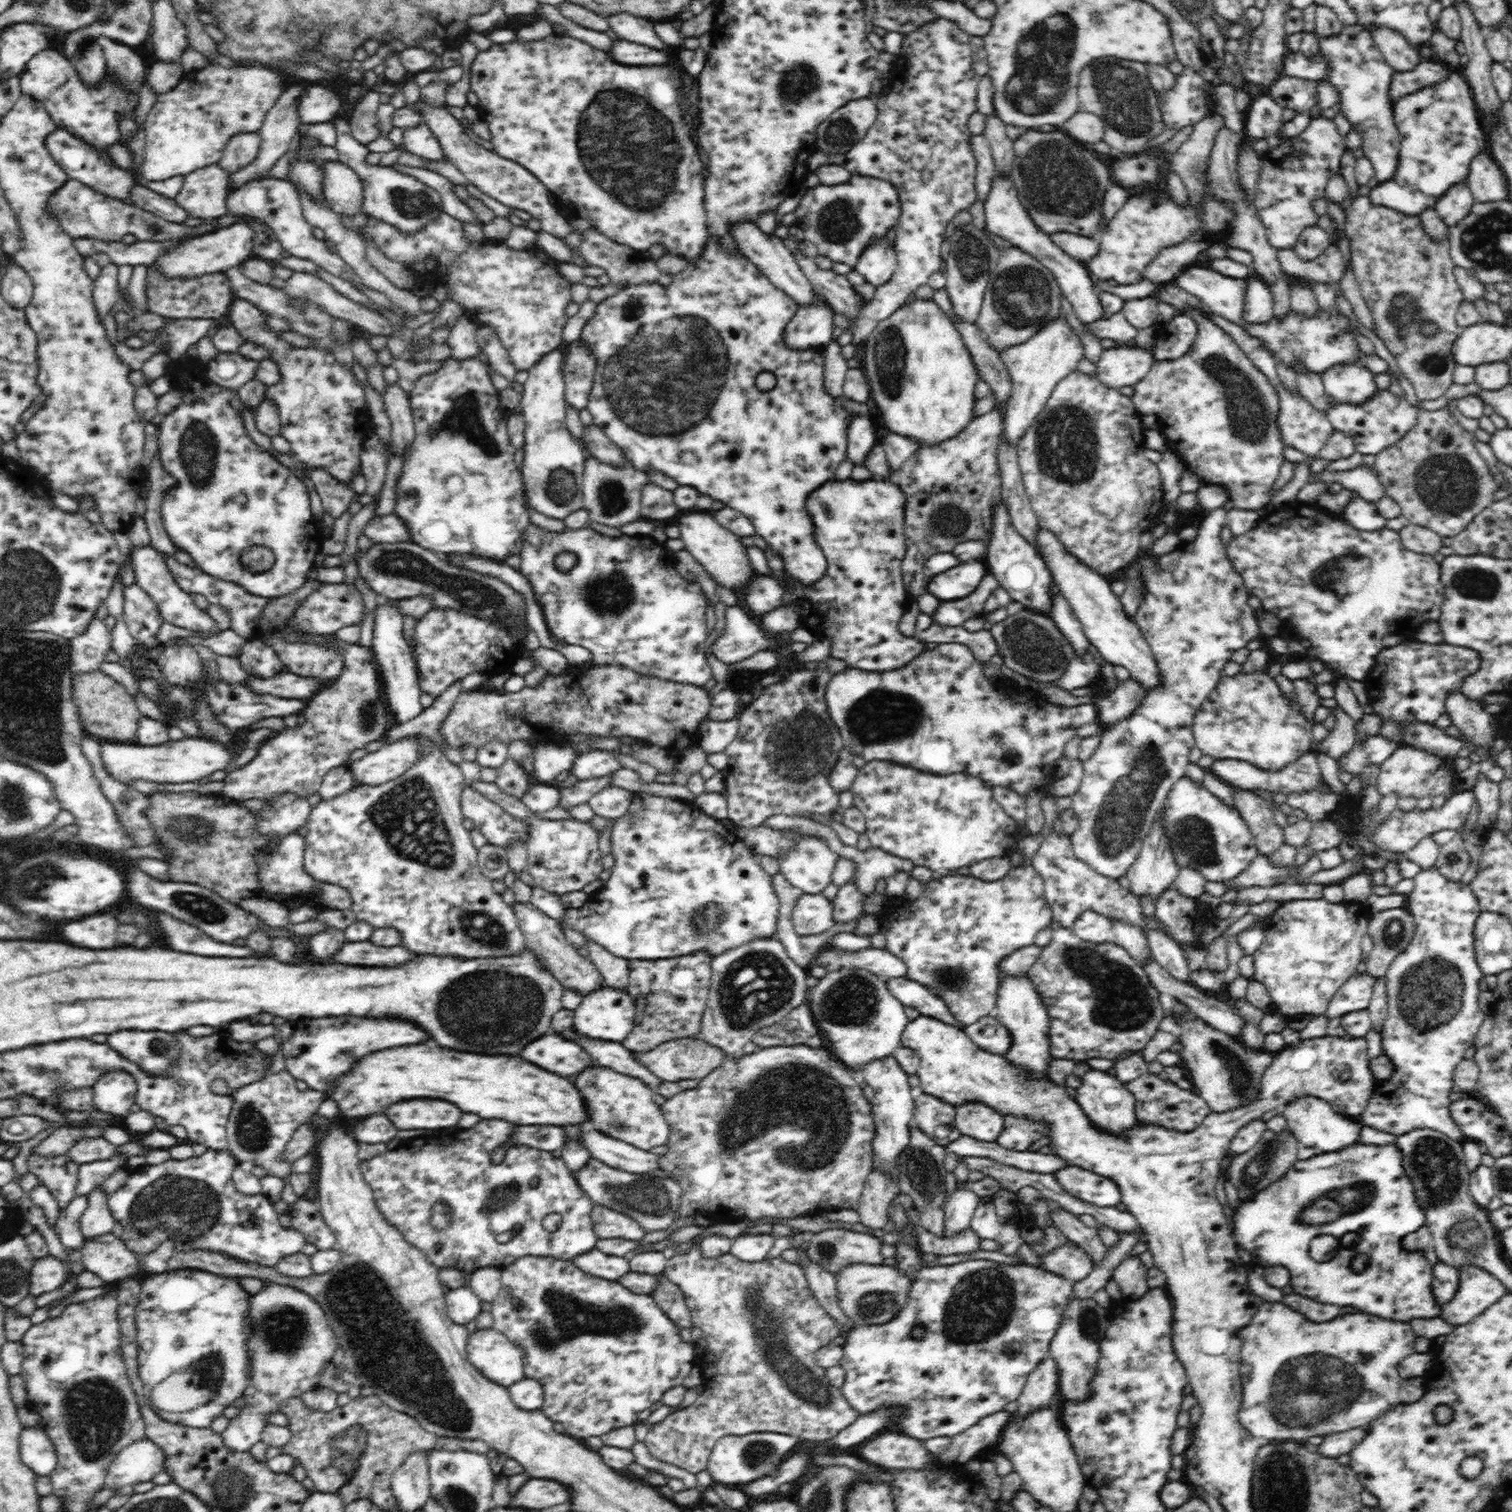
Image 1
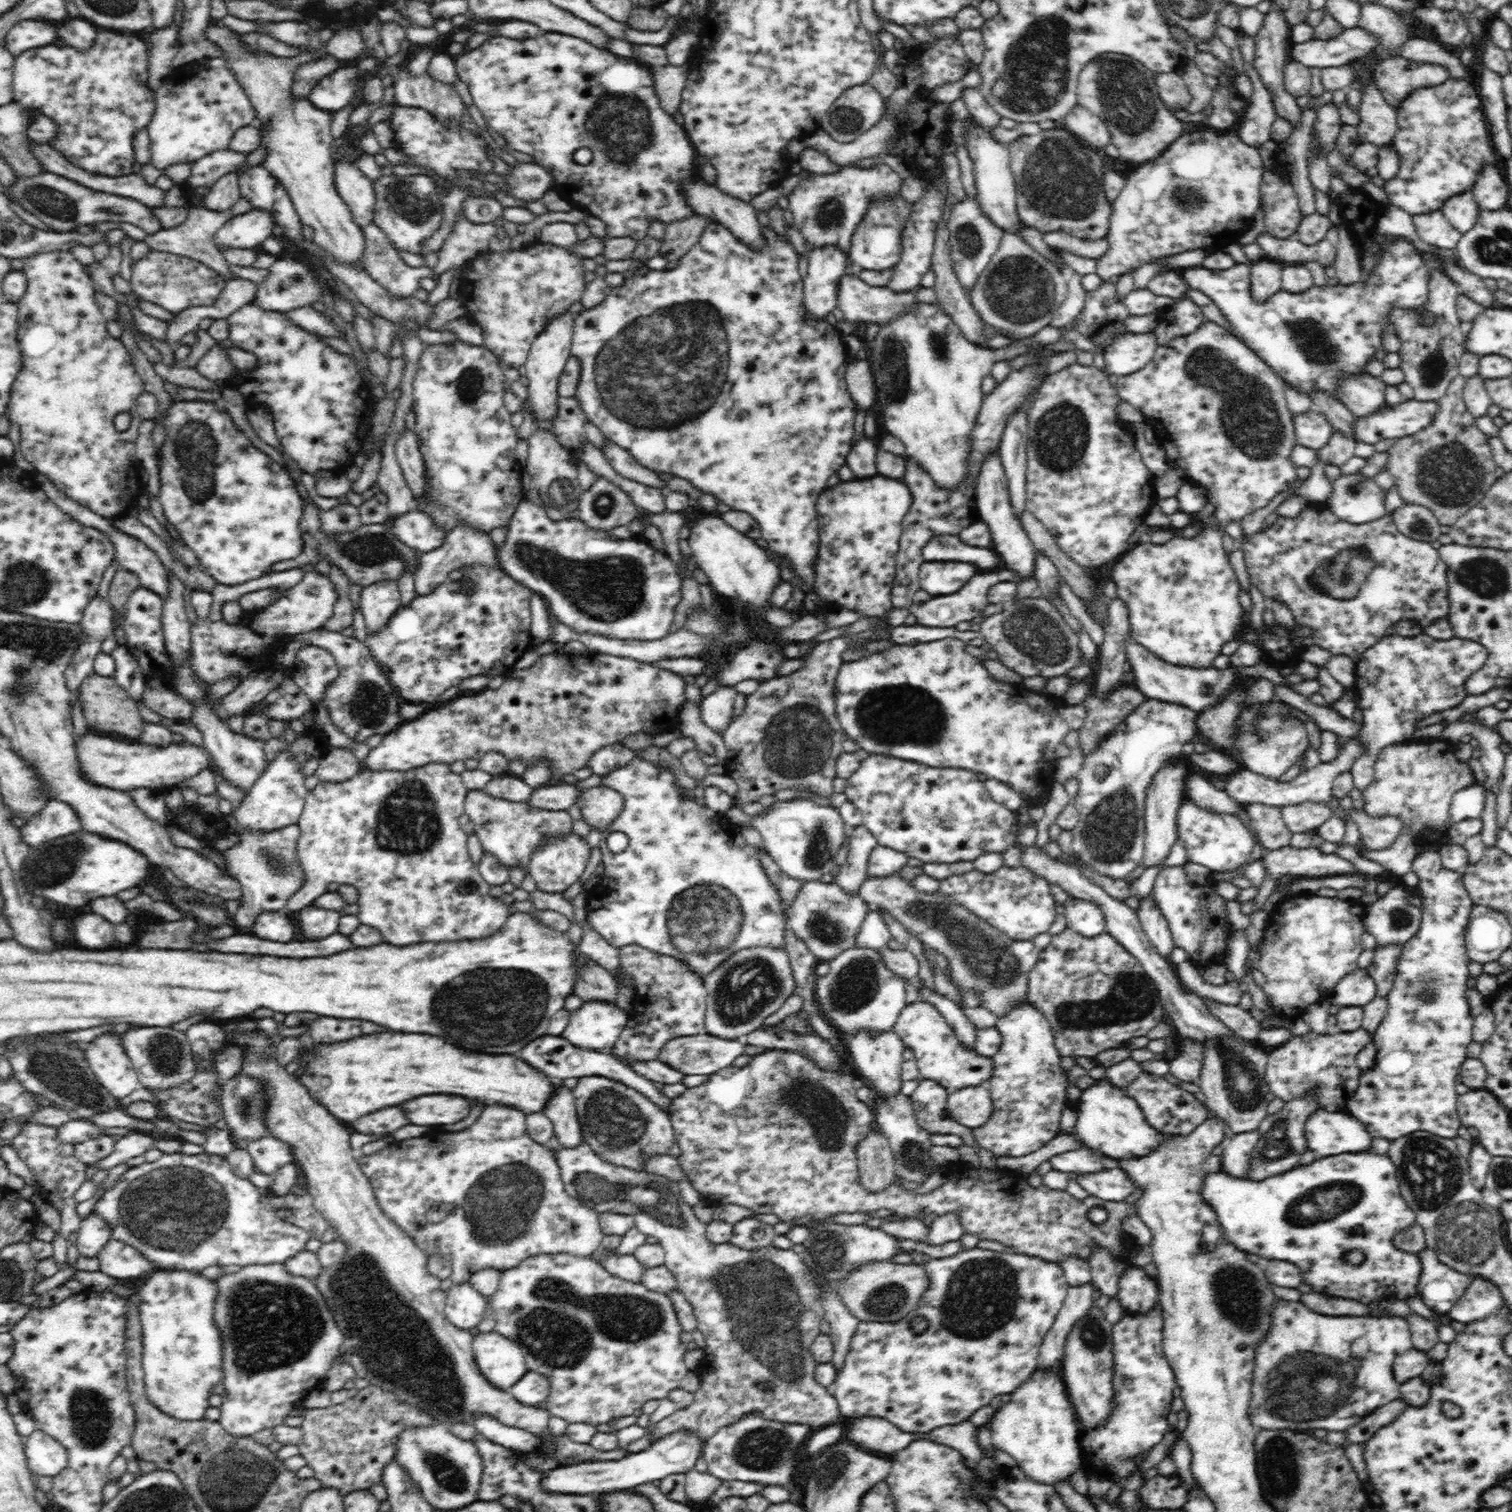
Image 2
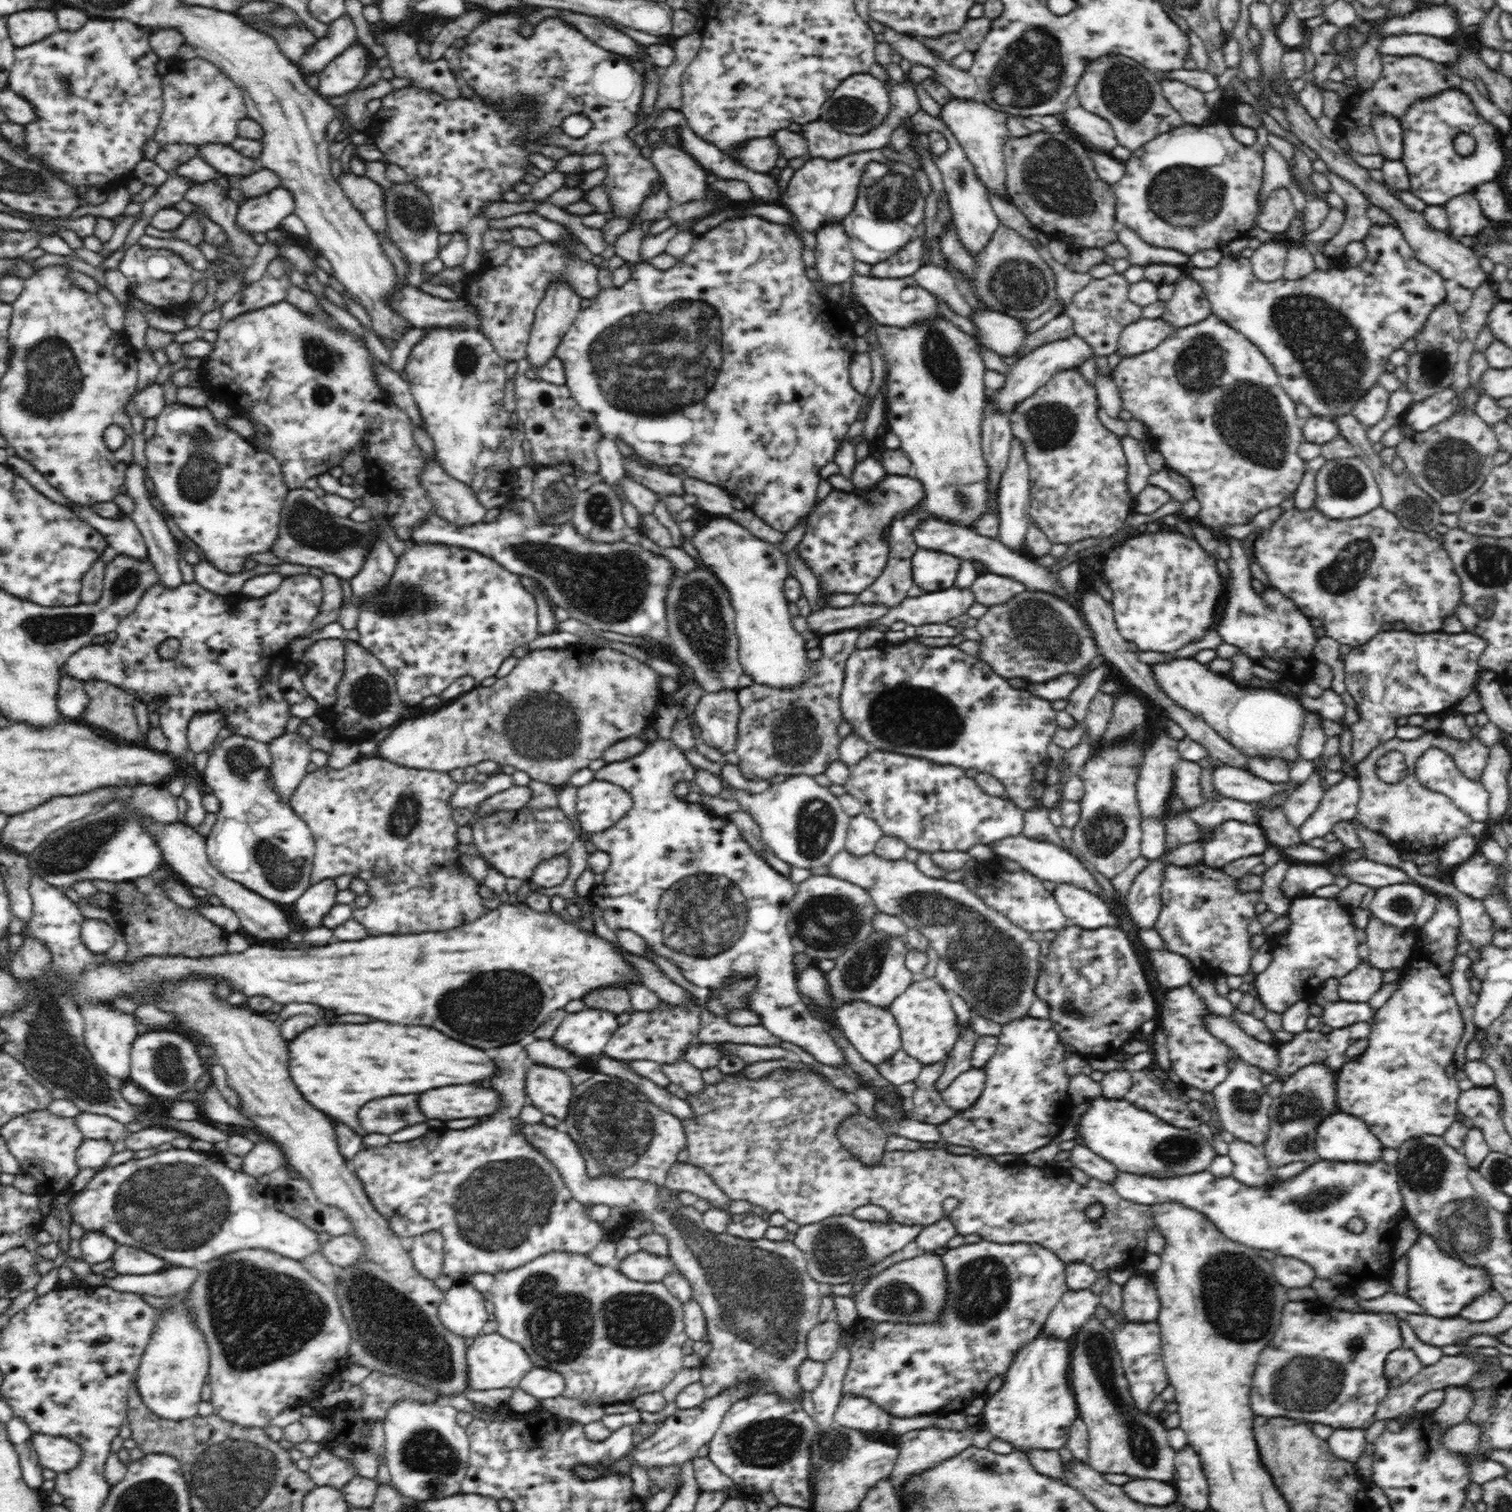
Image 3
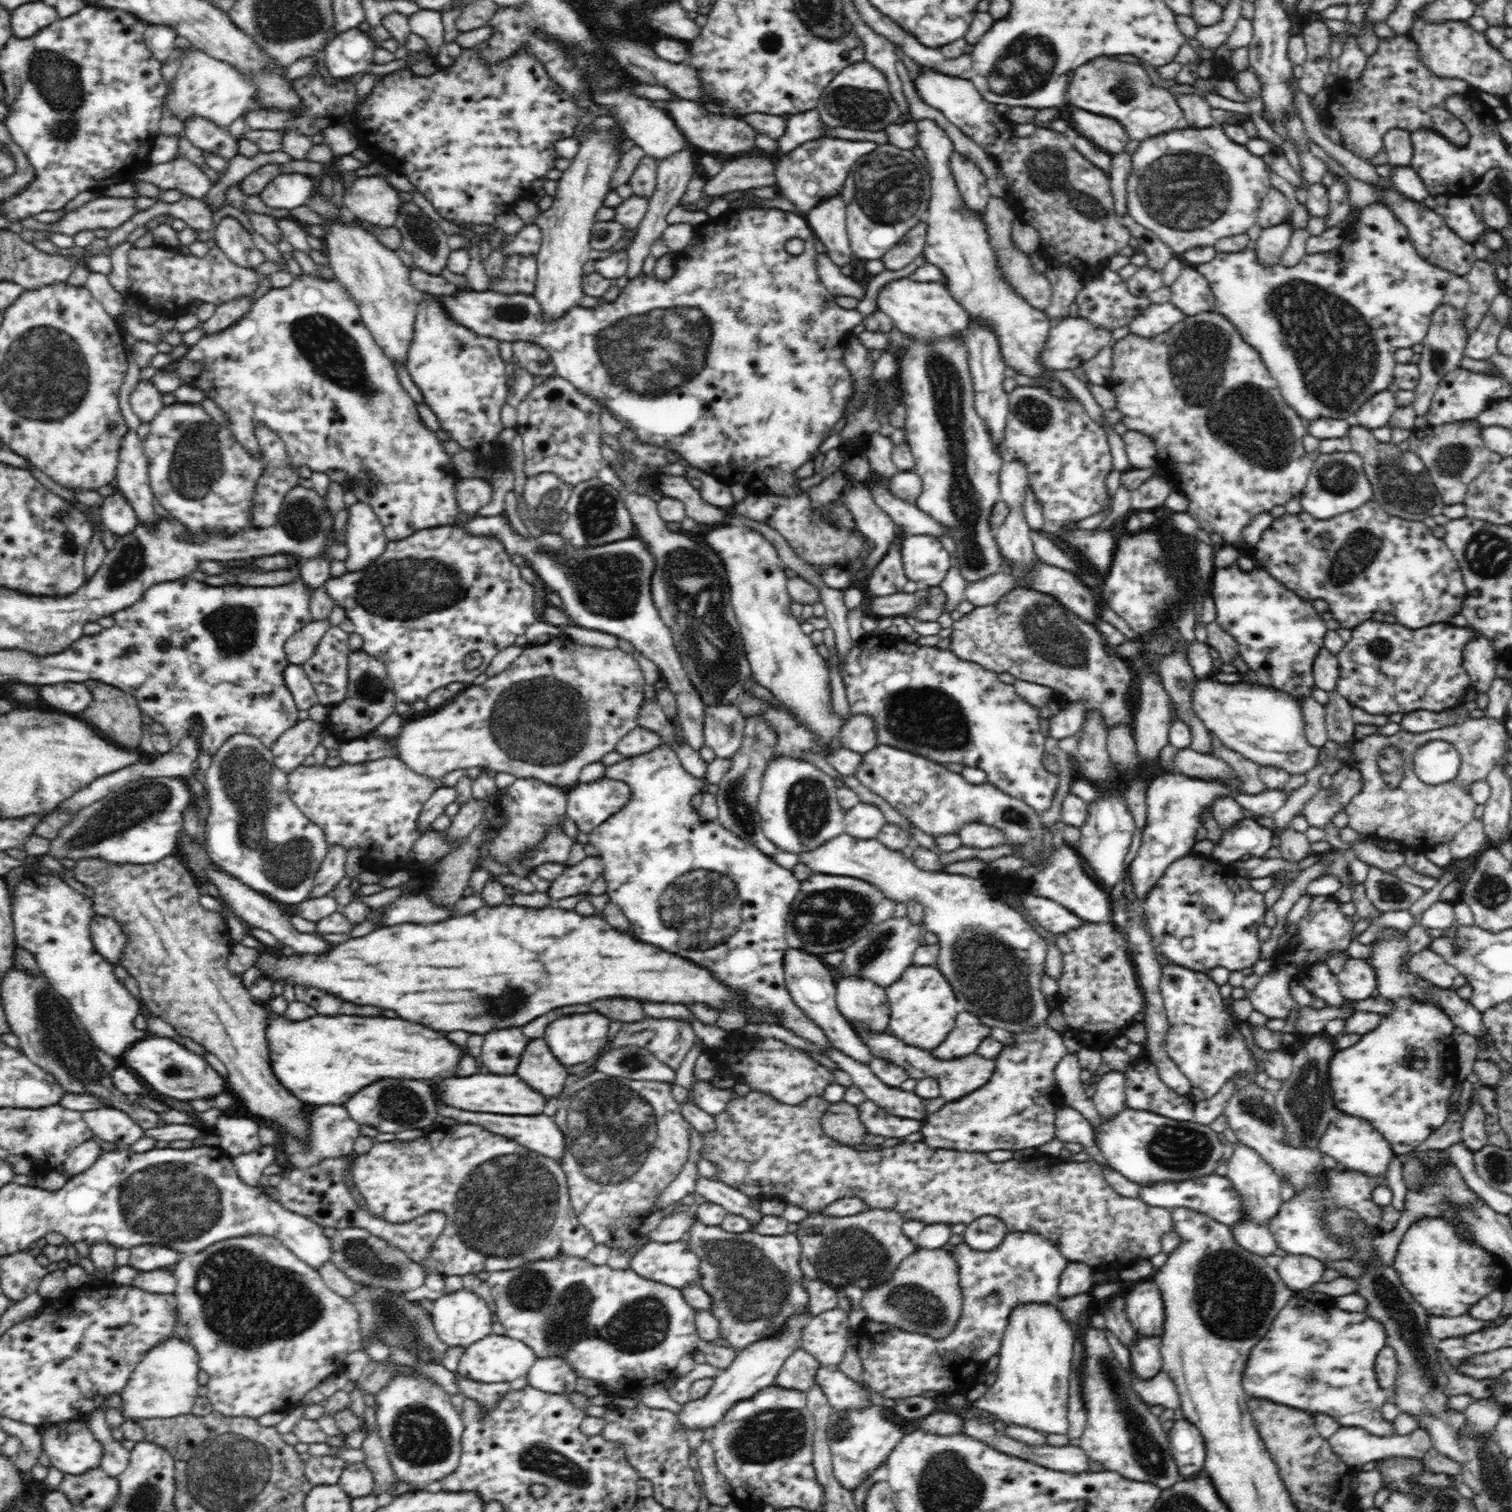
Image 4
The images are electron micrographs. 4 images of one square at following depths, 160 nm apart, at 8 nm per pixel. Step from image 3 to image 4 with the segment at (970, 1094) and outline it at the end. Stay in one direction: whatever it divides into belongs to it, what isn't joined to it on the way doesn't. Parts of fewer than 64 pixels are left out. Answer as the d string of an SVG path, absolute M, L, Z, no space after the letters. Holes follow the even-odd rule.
M852 1026L852 1029L868 1045L874 1057L884 1058L891 1063L904 1067L910 1079L918 1081L924 1078L936 1078L940 1086L940 1095L946 1099L946 1103L961 1100L968 1094L978 1090L978 1088L985 1086L990 1081L990 1078L992 1078L996 1068L994 1058L988 1060L976 1053L960 1056L960 1058L942 1060L941 1058L934 1058L930 1050L908 1046L890 1031L871 1032L871 1030L863 1030L859 1026Z

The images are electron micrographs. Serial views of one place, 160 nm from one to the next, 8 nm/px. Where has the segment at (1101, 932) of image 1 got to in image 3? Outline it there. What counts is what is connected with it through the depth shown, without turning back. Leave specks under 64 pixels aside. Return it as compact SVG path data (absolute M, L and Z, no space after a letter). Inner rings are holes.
M1059 883L1053 892L1067 922L1086 930L1117 927L1108 905L1094 892L1084 890L1072 883Z

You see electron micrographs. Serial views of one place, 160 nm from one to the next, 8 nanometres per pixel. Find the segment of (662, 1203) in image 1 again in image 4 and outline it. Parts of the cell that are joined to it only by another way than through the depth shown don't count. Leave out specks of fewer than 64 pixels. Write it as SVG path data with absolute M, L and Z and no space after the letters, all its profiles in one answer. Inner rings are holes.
M438 1106L438 1112L446 1118L456 1118L458 1123L464 1124L478 1124L479 1126L486 1126L492 1133L502 1134L514 1140L518 1145L527 1147L534 1152L540 1152L544 1156L550 1156L550 1159L560 1162L563 1153L565 1152L565 1139L562 1130L555 1124L555 1121L550 1116L543 1114L534 1116L523 1115L502 1115L498 1114L476 1114L476 1112L460 1112L454 1108L444 1108ZM697 1219L684 1239L689 1242L689 1248L696 1251L700 1261L698 1284L711 1296L709 1311L719 1320L719 1336L726 1338L726 1344L737 1354L756 1340L778 1334L790 1316L808 1312L808 1292L802 1285L804 1273L800 1269L802 1245L795 1233L766 1236L762 1231L724 1232L721 1227L702 1225Z

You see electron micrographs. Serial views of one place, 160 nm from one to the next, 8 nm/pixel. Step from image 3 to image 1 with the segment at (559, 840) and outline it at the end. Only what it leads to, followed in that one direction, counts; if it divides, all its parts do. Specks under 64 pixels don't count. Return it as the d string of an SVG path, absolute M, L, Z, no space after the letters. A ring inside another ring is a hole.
M466 786L461 794L461 809L465 818L472 820L487 842L506 848L511 842L527 844L525 822L508 814L499 804Z

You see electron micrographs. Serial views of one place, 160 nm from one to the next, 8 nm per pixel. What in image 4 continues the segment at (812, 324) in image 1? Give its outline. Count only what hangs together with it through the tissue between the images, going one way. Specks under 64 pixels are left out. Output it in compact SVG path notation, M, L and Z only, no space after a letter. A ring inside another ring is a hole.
M841 195L825 199L806 217L812 232L823 242L830 260L838 267L853 266L853 253L847 235L846 203Z

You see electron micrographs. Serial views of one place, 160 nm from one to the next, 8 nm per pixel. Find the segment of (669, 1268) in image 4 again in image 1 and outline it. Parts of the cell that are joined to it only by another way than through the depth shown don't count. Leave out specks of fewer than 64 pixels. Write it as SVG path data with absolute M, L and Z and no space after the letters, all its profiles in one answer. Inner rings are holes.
M596 1247L576 1256L571 1261L582 1272L604 1280L617 1281L621 1276L630 1272L629 1261L625 1256L608 1255L596 1249Z

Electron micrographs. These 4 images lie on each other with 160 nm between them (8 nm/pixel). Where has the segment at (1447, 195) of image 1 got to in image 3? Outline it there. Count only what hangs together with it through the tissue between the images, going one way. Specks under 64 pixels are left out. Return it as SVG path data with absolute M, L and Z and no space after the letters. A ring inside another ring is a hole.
M1473 193L1451 198L1446 202L1445 209L1453 236L1470 239L1490 225L1490 220L1482 212L1480 203Z

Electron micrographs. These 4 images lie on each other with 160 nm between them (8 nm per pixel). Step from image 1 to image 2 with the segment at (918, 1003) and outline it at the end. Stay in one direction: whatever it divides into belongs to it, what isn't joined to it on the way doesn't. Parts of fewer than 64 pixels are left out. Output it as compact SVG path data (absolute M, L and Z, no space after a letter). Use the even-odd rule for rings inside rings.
M922 987L919 990L919 1000L929 1002L945 1018L945 1021L954 1029L958 1040L970 1049L975 1048L976 1025L970 1021L962 1008L952 999L938 994L934 989Z

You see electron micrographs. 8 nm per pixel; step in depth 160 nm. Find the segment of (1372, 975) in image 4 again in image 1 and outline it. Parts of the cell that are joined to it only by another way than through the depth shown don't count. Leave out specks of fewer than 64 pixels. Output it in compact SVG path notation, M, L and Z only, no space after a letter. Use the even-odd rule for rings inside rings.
M1368 973L1354 975L1336 991L1326 1008L1326 1018L1342 1017L1348 1012L1356 1012L1369 1007L1374 992L1375 978Z

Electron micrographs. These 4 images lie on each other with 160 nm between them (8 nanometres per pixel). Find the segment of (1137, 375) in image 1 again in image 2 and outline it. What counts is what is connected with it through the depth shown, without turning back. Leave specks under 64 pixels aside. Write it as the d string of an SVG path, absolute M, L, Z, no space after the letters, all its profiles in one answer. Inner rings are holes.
M1146 332L1146 334L1120 333L1112 344L1103 350L1105 364L1102 369L1114 376L1132 374L1154 358L1158 346L1156 335L1153 332Z

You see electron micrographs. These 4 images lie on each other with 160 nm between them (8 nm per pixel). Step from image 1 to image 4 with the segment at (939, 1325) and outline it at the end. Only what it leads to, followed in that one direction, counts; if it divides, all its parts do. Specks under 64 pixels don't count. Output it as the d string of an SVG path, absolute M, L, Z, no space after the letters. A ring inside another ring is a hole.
M1007 1232L1003 1241L992 1250L974 1250L962 1242L950 1247L950 1251L959 1268L958 1276L963 1305L960 1318L948 1336L936 1340L929 1338L928 1335L911 1333L900 1327L868 1318L854 1331L857 1339L855 1349L862 1361L862 1380L870 1390L875 1390L883 1396L888 1405L908 1396L965 1394L966 1390L970 1390L977 1383L978 1370L981 1370L990 1358L997 1356L1000 1352L1002 1336L1008 1326L1008 1316L1016 1306L1028 1304L1028 1302L1055 1303L1061 1299L1058 1295L1058 1284L1069 1260L1064 1258L1056 1245L1039 1234Z

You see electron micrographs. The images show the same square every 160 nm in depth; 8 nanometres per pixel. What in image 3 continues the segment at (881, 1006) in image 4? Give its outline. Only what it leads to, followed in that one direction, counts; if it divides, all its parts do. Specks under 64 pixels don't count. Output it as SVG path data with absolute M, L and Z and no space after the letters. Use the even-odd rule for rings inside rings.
M846 1002L842 1006L835 1007L836 1022L841 1026L844 1036L856 1049L860 1056L875 1067L888 1058L892 1058L902 1048L900 1041L900 1028L894 1016L888 1008L872 1006L869 1002Z

